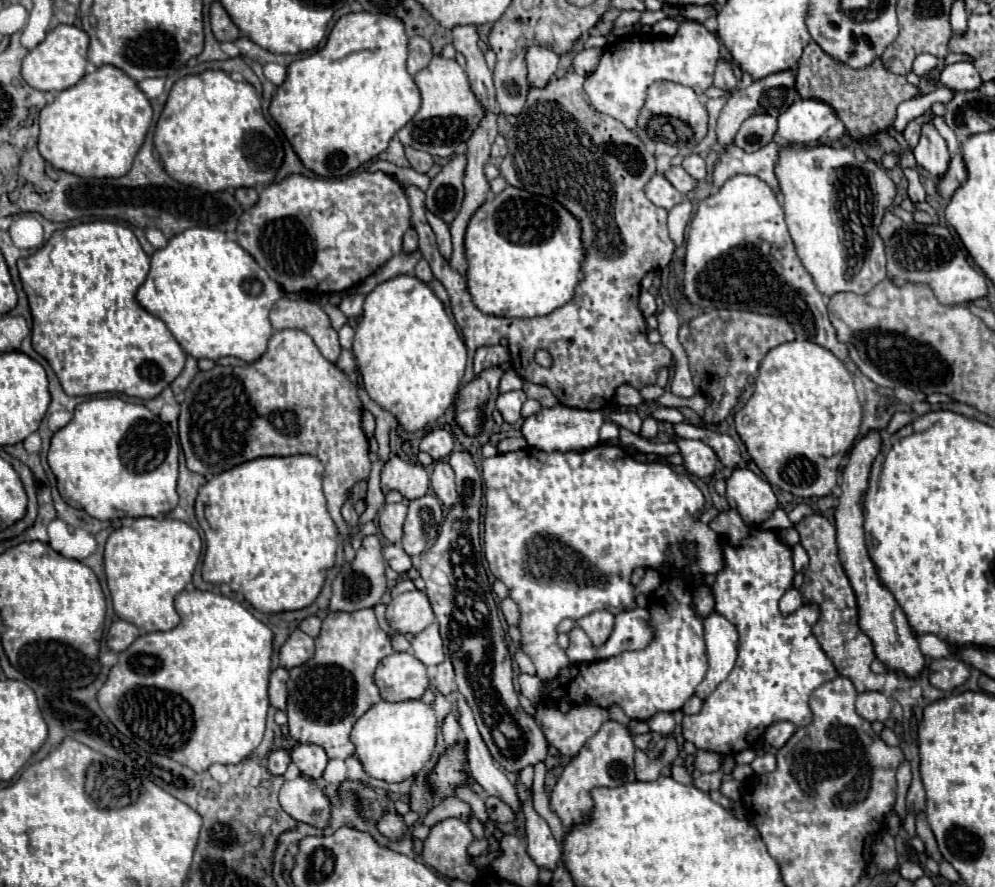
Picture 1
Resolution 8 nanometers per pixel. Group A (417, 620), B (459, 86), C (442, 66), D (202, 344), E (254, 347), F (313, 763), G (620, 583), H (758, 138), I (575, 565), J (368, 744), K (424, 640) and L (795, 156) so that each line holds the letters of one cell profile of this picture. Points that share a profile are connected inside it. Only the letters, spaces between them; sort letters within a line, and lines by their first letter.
A
B C
D E
F
G I
H
J
K
L

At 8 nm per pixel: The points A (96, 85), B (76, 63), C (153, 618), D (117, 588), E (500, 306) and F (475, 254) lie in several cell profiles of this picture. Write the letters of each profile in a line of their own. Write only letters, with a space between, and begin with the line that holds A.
A
B
C D
E F

